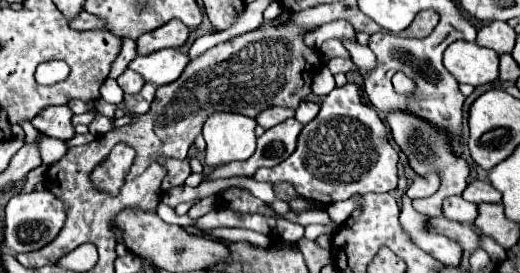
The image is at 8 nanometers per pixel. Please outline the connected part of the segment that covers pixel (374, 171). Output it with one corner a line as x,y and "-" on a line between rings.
354,84
334,88
320,104
318,116
308,122
300,136
294,154
274,168
256,170
254,180
290,182
298,194
318,204
348,200
352,194
390,192
398,184
398,154
386,140
386,126
376,110
360,100

